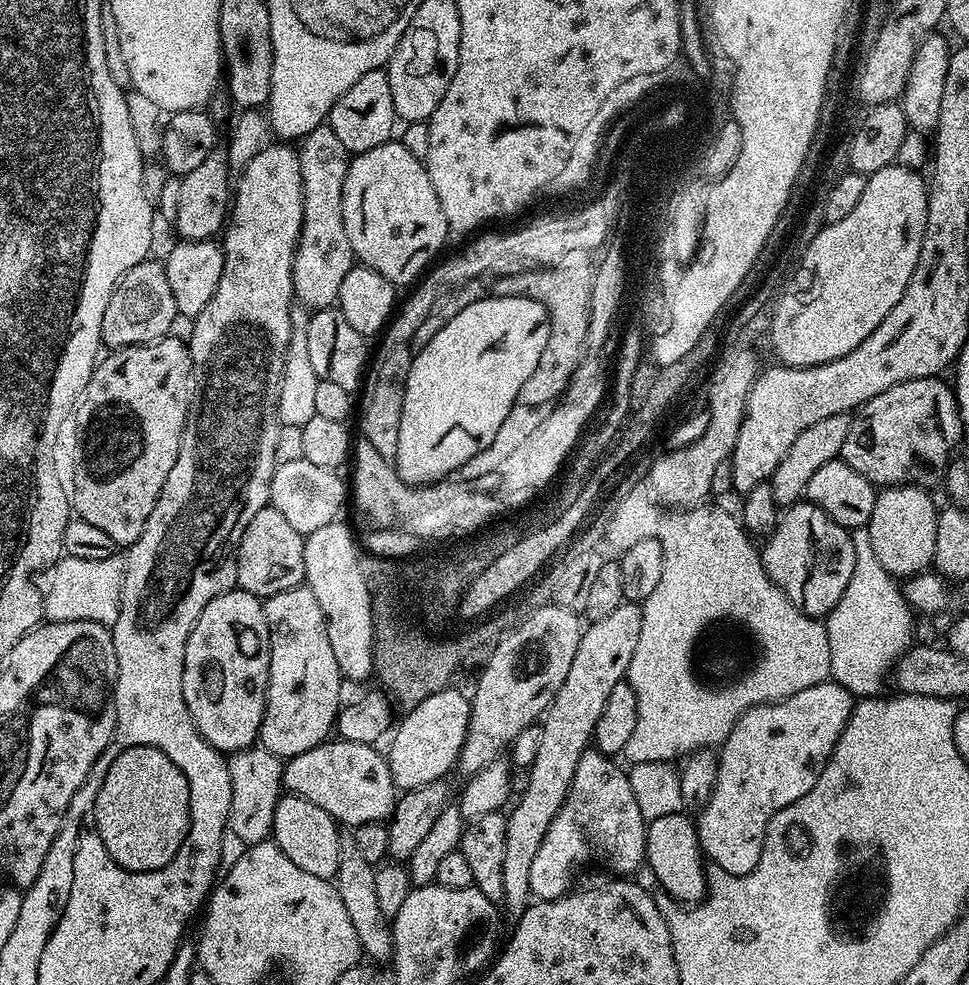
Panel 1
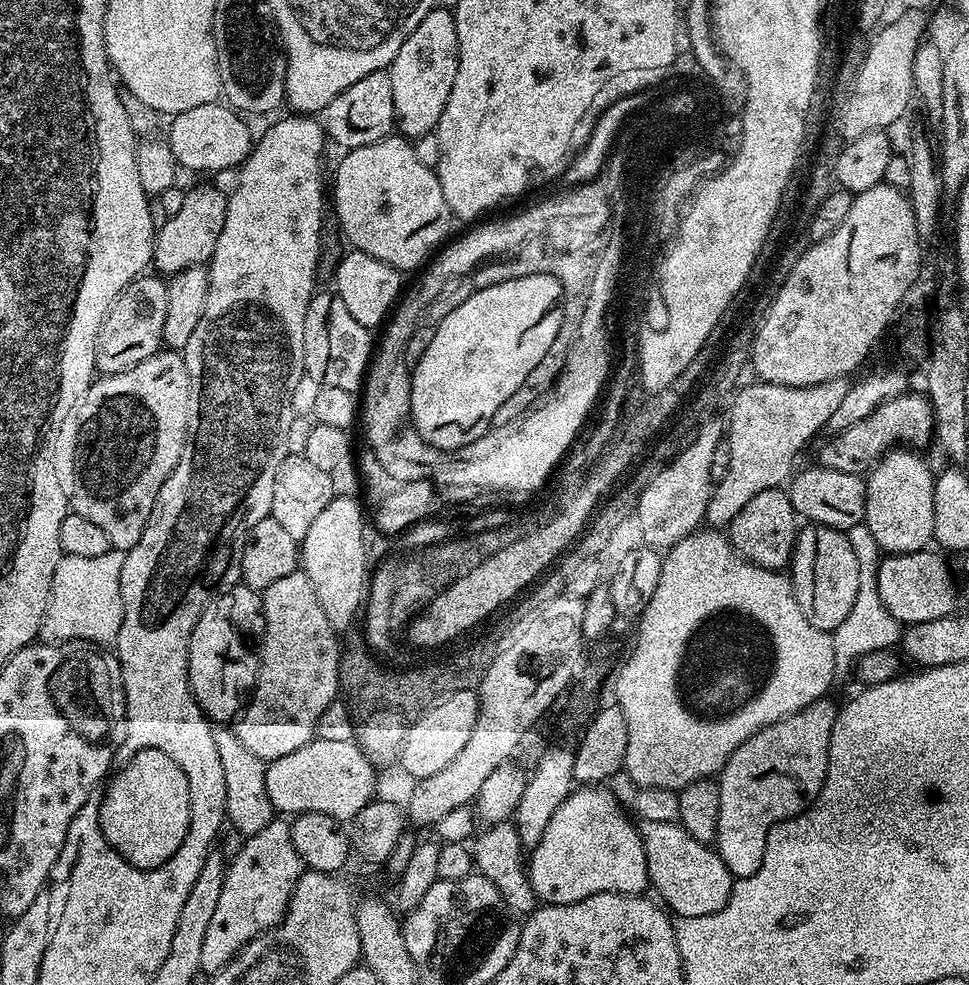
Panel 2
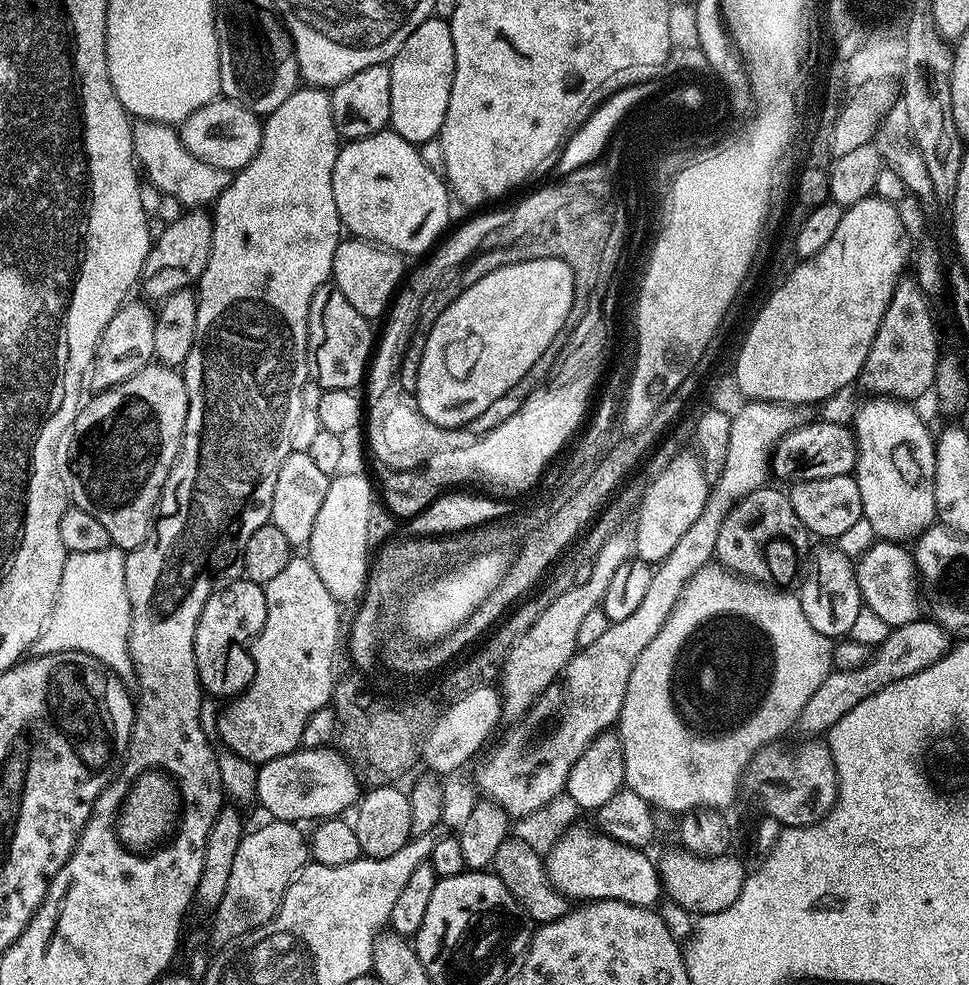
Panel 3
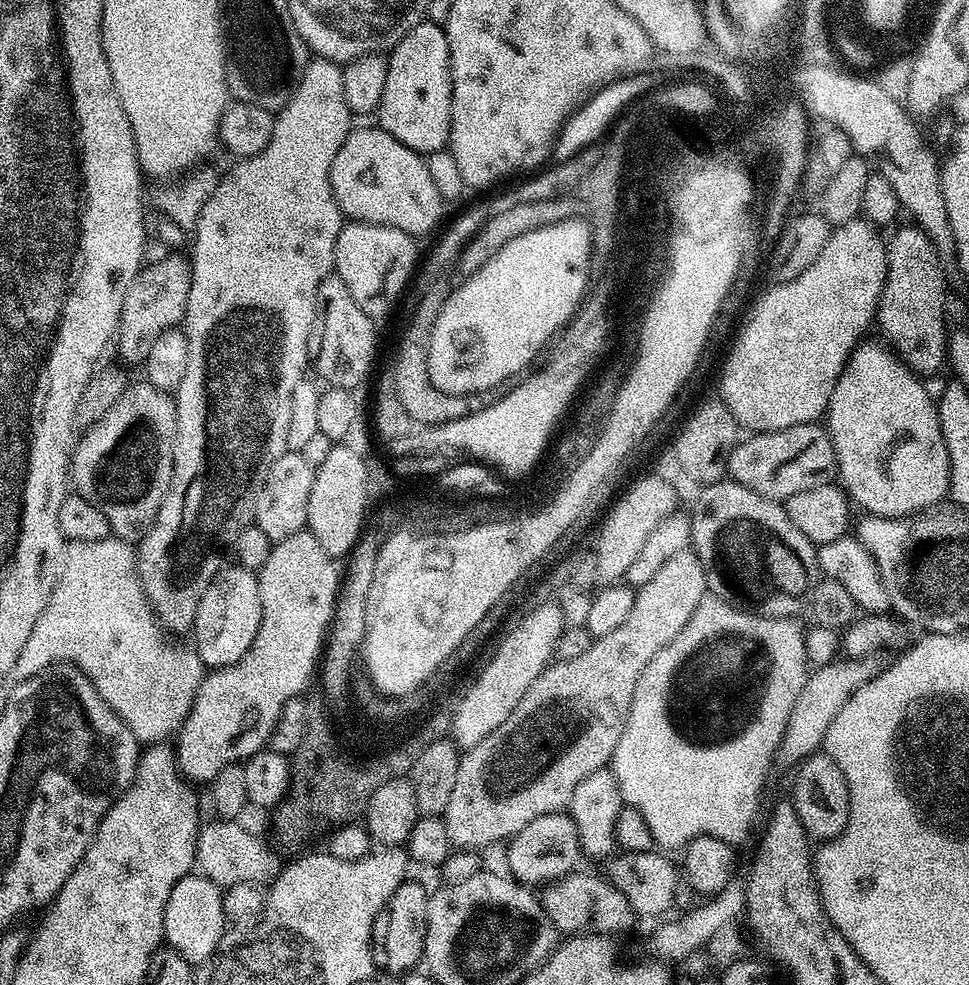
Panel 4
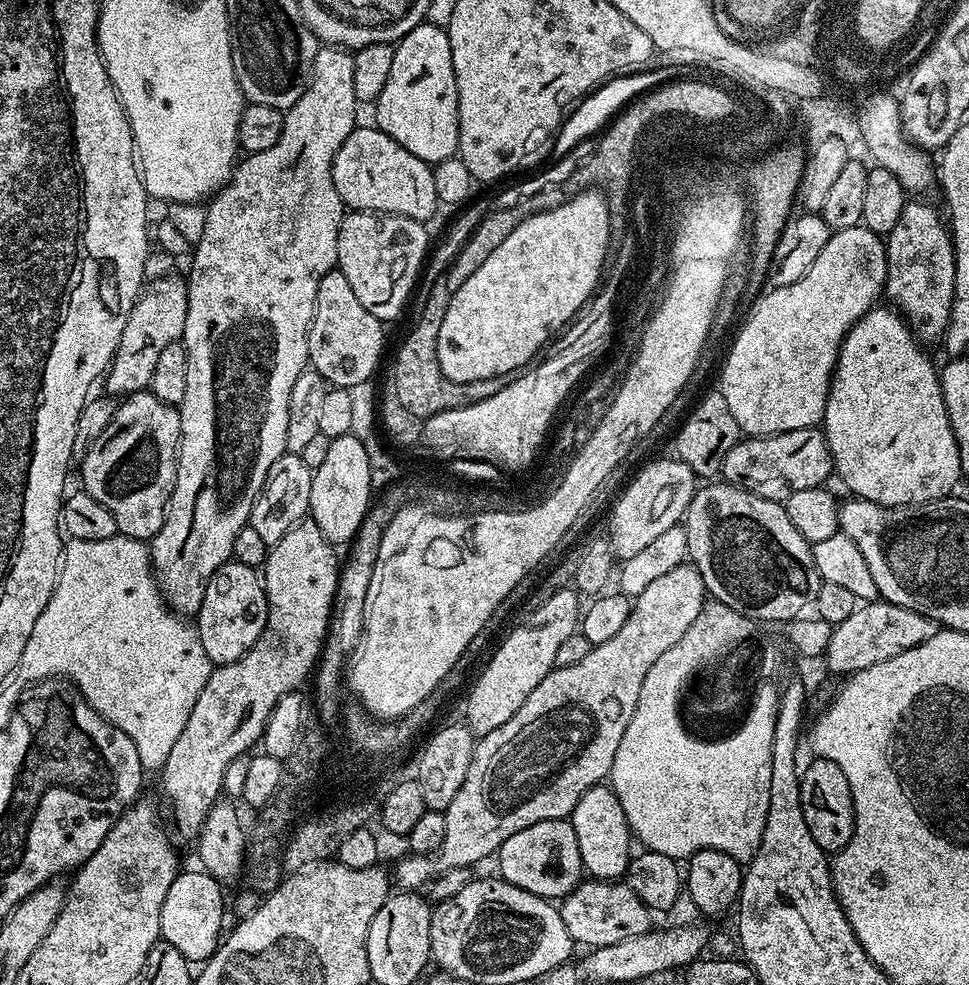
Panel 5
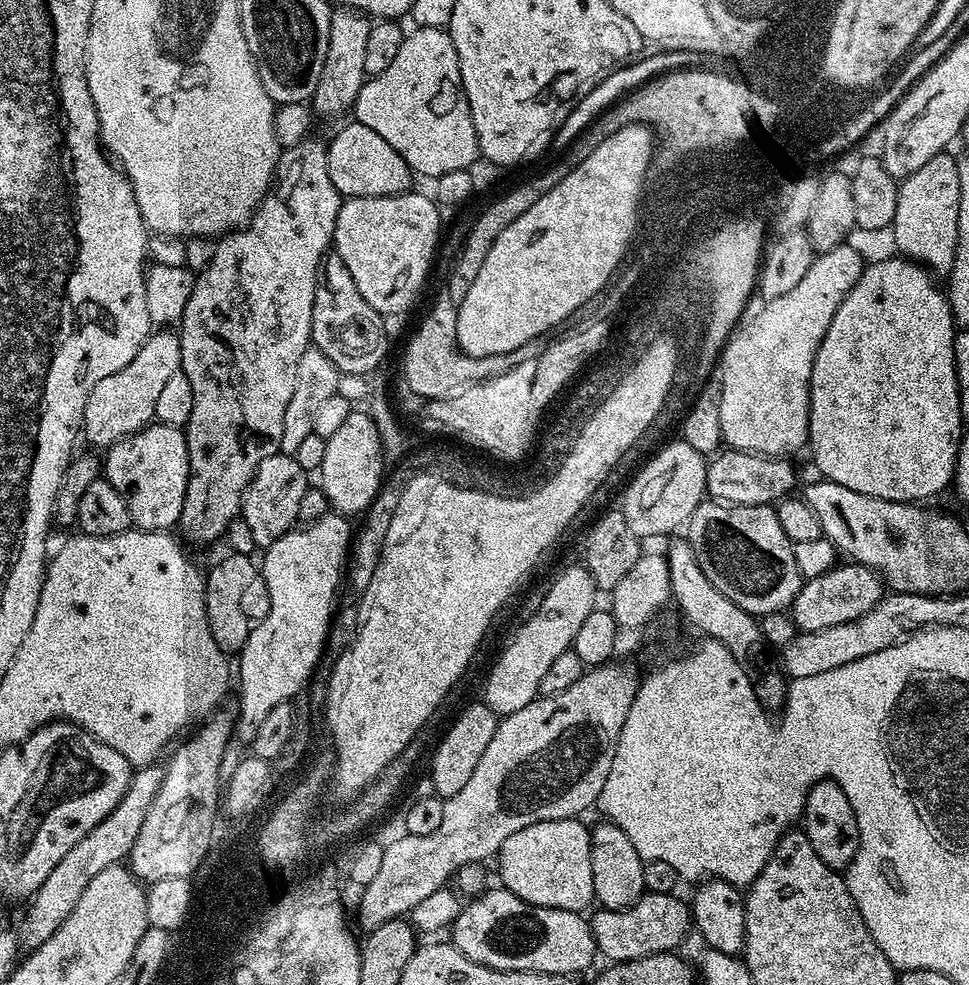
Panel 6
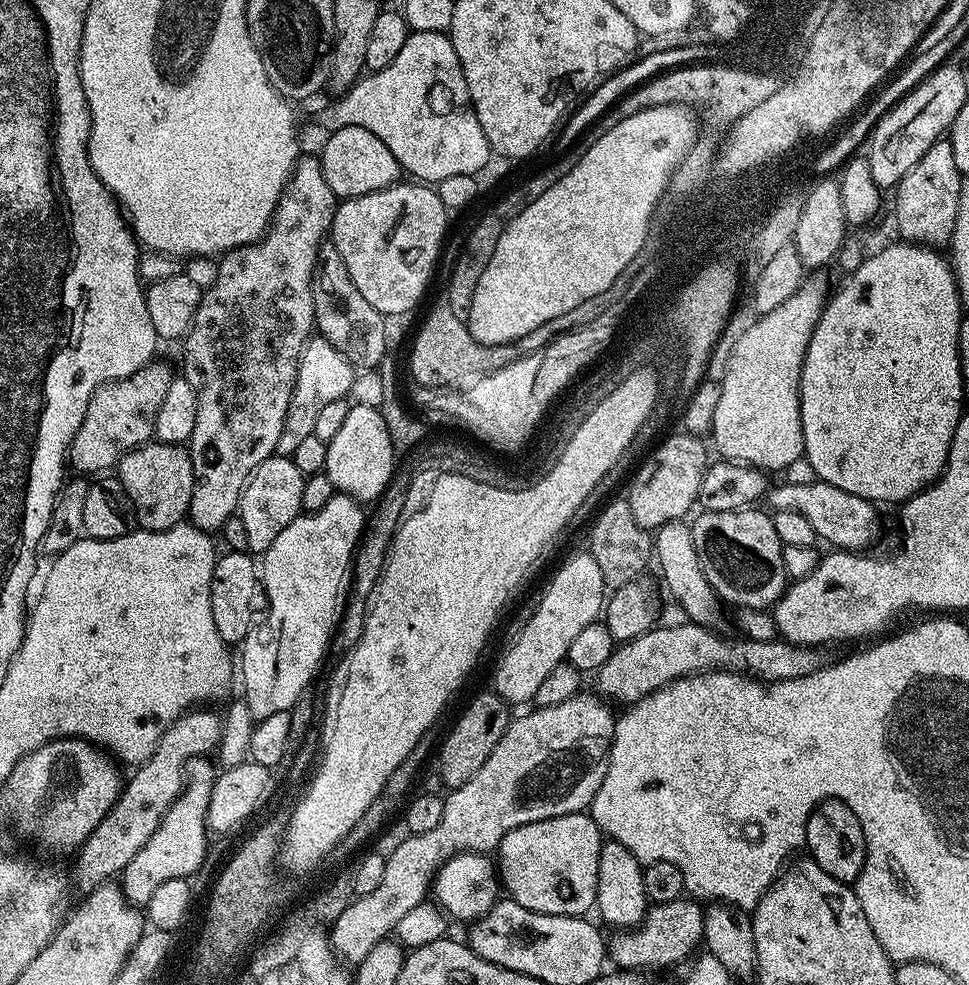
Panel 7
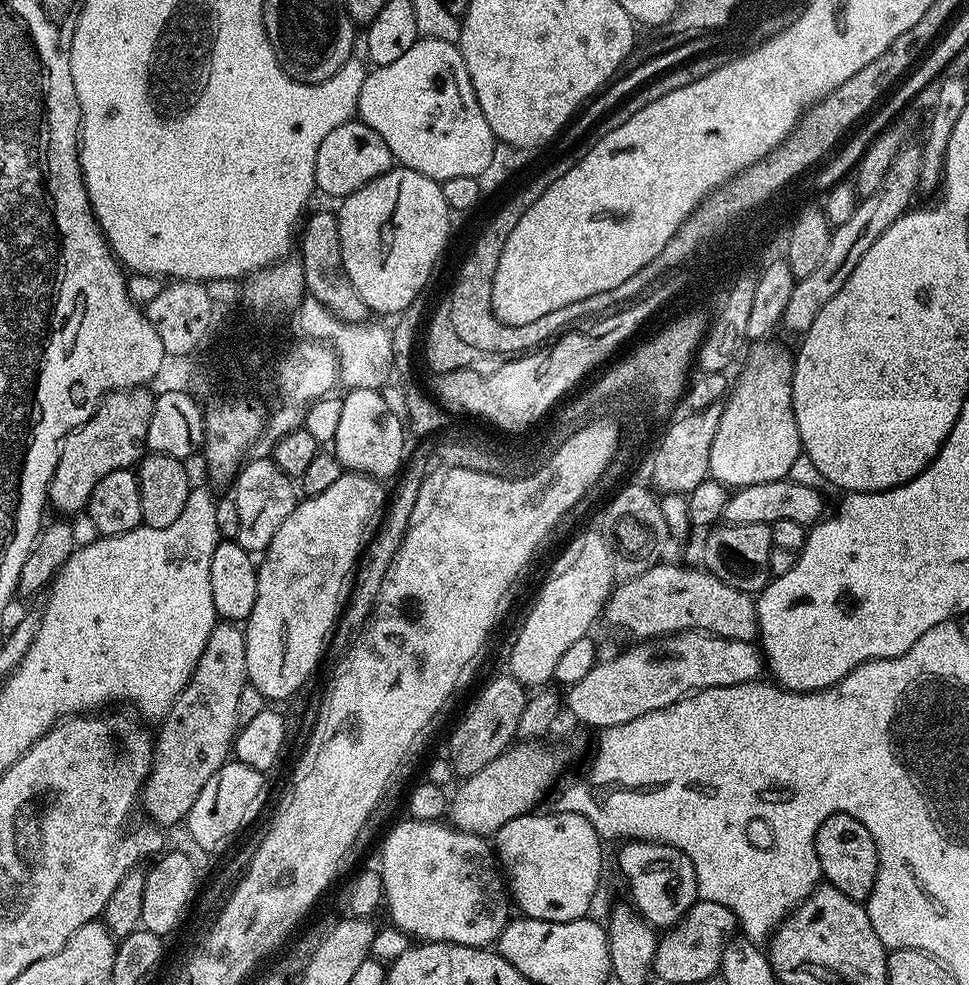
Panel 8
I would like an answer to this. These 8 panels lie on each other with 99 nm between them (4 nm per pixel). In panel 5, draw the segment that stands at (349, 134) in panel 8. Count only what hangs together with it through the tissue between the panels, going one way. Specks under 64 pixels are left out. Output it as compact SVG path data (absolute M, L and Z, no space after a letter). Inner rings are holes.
M375 126L352 129L334 158L332 177L344 205L358 212L413 216L428 222L432 211L438 208L430 165L422 158L414 158L406 146L394 142L394 138Z

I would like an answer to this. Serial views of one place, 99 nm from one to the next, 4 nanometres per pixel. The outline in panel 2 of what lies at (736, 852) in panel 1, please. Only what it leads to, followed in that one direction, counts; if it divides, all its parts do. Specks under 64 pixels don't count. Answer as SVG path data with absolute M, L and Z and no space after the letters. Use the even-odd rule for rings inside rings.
M821 698L790 714L784 720L774 722L765 728L756 728L752 736L747 736L736 747L732 757L720 769L718 773L720 810L714 849L732 872L733 877L753 876L762 866L766 838L772 826L780 820L789 820L799 812L804 812L820 797L828 773L832 722L838 711L837 705L832 705L830 701L831 699Z

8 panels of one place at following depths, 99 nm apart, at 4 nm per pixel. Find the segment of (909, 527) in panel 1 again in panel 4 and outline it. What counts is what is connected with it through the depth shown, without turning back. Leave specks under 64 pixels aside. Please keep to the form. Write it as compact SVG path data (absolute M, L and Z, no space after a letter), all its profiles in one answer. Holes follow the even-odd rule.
M870 342L861 343L859 348L864 352L864 360L856 360L856 368L852 368L848 364L845 365L844 372L840 375L840 381L836 383L836 390L832 393L830 407L826 413L826 427L832 433L832 441L836 446L839 479L849 497L855 503L857 500L865 508L865 513L868 516L891 518L914 516L918 512L937 507L943 501L940 499L945 499L948 496L948 455L946 454L946 442L942 438L940 419L936 413L937 401L933 397L932 400L928 397L927 390L920 385L921 379L903 363L900 363L887 349L884 351L878 345Z

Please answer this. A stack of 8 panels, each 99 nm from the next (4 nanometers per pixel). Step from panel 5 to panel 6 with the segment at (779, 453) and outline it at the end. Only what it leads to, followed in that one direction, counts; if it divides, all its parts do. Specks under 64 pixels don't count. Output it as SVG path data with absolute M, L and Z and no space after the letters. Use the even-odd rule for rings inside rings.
M741 448L721 451L713 455L708 464L707 495L730 505L775 505L798 484L797 465L788 460L791 459L783 455L765 456L763 452L743 452Z

